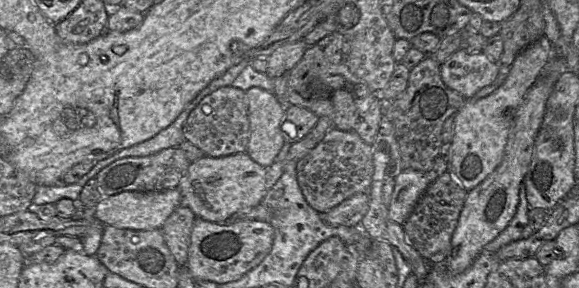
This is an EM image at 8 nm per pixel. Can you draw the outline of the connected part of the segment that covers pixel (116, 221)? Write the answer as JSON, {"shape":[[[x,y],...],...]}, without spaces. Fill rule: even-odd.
{"shape":[[[179,188],[157,192],[124,191],[99,201],[94,217],[104,225],[132,230],[161,229],[166,219],[182,204]]]}

